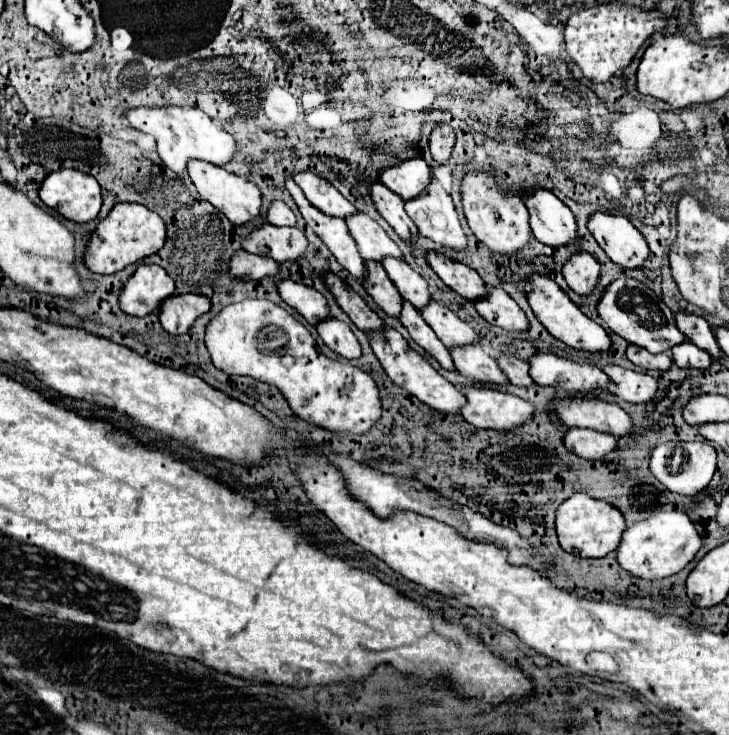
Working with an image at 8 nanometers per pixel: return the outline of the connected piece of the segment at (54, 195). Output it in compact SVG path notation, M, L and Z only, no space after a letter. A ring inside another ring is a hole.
M58 170L48 174L40 186L40 200L78 224L96 220L102 206L98 182L90 178L90 174L78 170Z

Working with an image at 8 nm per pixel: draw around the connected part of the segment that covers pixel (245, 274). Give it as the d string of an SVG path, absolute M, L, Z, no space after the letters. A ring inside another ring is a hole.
M240 250L240 254L230 258L230 272L240 280L262 280L266 276L276 276L280 272L280 264L268 256L256 256Z

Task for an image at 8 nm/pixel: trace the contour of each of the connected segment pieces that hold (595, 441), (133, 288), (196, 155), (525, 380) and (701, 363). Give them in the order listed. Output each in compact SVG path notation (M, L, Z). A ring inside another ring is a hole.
M570 428L564 440L564 446L584 460L606 458L616 448L616 444L618 442L614 436L586 428Z
M142 264L124 284L120 308L130 316L146 316L160 310L160 304L174 294L174 280L162 266Z
M162 106L162 108L136 108L124 112L130 126L152 134L158 142L158 154L164 164L176 174L186 174L186 166L190 160L204 160L216 166L224 166L236 154L236 142L230 134L222 134L222 130L200 110L196 108L180 108L180 106Z
M500 356L498 366L502 366L502 372L510 378L512 384L516 386L534 386L534 380L528 374L530 364L526 360L514 358L514 356Z
M686 342L686 346L676 346L674 352L672 352L672 358L674 358L674 364L680 366L680 368L706 370L712 364L710 354L706 354L704 350L700 350L692 342Z

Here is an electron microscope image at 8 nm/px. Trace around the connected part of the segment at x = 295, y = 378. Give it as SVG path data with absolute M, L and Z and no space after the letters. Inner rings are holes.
M244 300L226 306L206 326L206 348L212 364L226 374L250 376L274 384L302 420L334 432L366 432L380 418L374 380L356 366L322 356L310 332L270 300Z

